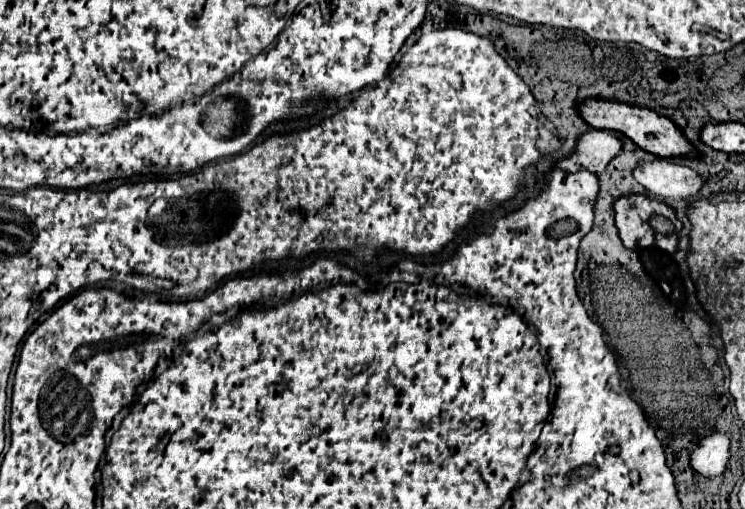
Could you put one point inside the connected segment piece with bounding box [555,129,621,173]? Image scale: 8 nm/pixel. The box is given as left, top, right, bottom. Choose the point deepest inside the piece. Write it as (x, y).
(595, 149)

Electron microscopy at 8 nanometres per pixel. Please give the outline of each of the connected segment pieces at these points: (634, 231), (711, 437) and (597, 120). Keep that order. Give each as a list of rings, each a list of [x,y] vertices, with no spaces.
[[[633,193],[627,197],[615,199],[613,213],[615,213],[619,239],[627,249],[647,249],[657,245],[665,251],[671,251],[671,253],[675,251],[677,247],[675,235],[669,235],[669,237],[657,235],[647,223],[651,215],[663,215],[671,219],[677,225],[677,229],[681,229],[681,223],[675,219],[675,211],[667,203],[651,199],[647,195]]]
[[[711,431],[699,439],[699,443],[689,451],[689,465],[695,473],[713,479],[723,475],[729,461],[729,435],[723,431]]]
[[[583,99],[581,103],[577,103],[577,111],[581,111],[581,119],[585,119],[585,123],[589,123],[593,129],[611,129],[611,131],[623,133],[647,153],[653,153],[659,157],[679,157],[679,155],[695,157],[697,155],[693,145],[683,137],[681,129],[673,125],[671,119],[667,119],[665,115],[657,115],[651,109],[643,109],[629,103],[617,103],[609,99]]]

